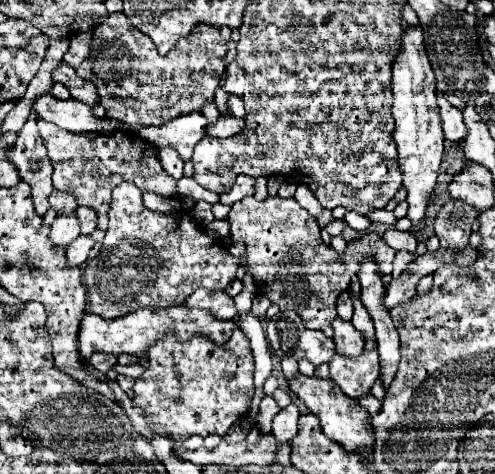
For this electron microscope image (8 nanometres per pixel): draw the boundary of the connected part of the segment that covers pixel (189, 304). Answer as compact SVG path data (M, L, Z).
M198 288L196 292L192 292L192 296L188 296L188 300L184 300L186 308L204 308L208 312L212 312L212 316L218 316L218 320L232 320L236 318L236 308L232 298L220 290L206 290L206 288Z

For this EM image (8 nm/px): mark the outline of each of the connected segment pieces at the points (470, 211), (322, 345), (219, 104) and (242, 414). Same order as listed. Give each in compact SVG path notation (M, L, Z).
M446 200L434 220L434 230L442 248L464 250L472 234L472 222L478 218L476 208L462 200Z
M292 310L278 312L272 320L268 320L266 338L280 360L292 356L294 360L312 362L314 368L332 360L336 354L332 338L324 336L324 332L306 328L300 316Z
M222 78L222 82L220 82L220 86L216 88L216 98L214 98L214 104L216 104L216 108L220 110L220 116L224 116L224 118L232 118L232 114L228 114L228 99L230 94L226 92L226 88L224 88L224 78Z
M238 324L236 332L232 332L232 338L228 340L228 344L224 344L224 348L220 348L220 344L212 344L212 340L204 340L204 336L192 336L192 340L184 340L184 344L180 344L176 336L164 336L160 344L152 344L152 348L148 348L146 362L148 366L144 374L134 380L132 402L138 408L142 408L152 428L156 428L162 436L168 436L170 440L184 440L186 436L192 434L224 436L230 426L246 418L250 402L254 398L254 380L252 380L254 358L250 340Z

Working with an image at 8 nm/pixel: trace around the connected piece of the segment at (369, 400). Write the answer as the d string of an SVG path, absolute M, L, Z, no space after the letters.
M368 394L368 396L360 398L358 402L360 402L360 404L362 404L362 406L372 414L372 416L376 416L376 414L380 412L380 408L382 408L382 402L380 402L380 400L376 400L372 394Z

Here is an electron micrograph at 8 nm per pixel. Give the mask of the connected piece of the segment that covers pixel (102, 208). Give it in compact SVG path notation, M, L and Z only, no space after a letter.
M38 120L38 130L48 150L48 158L54 166L54 188L60 192L70 192L80 206L88 206L98 214L98 228L108 228L108 208L110 192L116 184L124 180L140 186L142 192L154 192L164 198L180 198L176 192L176 180L162 168L158 158L158 148L140 140L136 134L114 132L111 136L76 134L58 130L54 124Z

